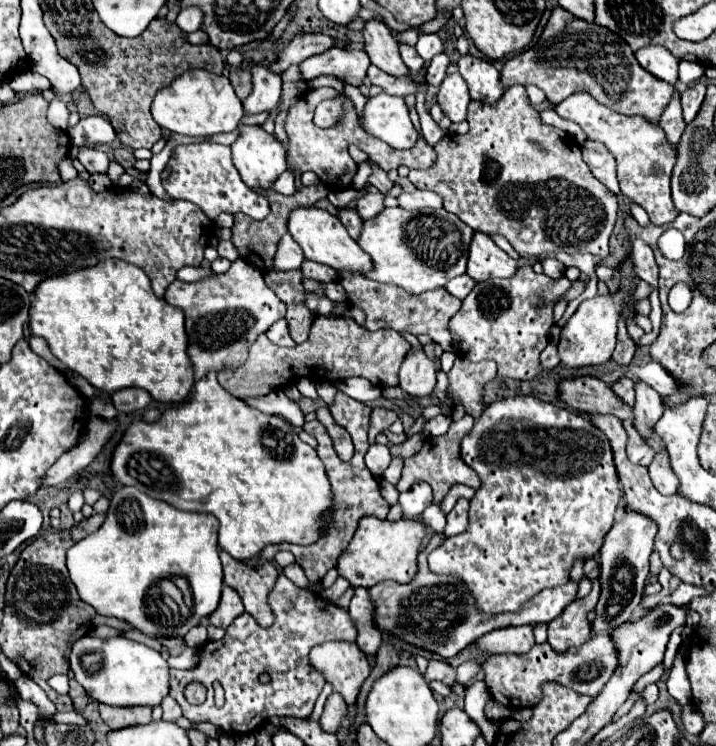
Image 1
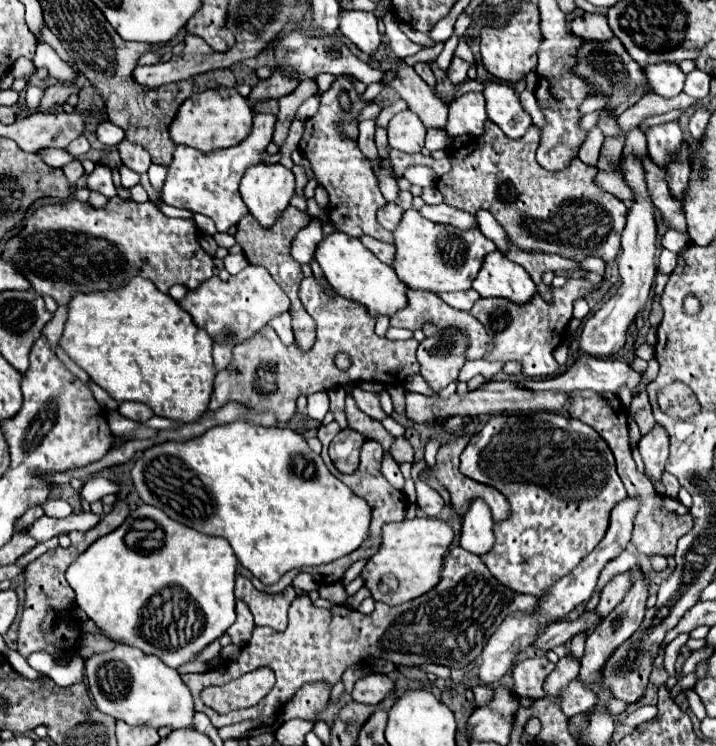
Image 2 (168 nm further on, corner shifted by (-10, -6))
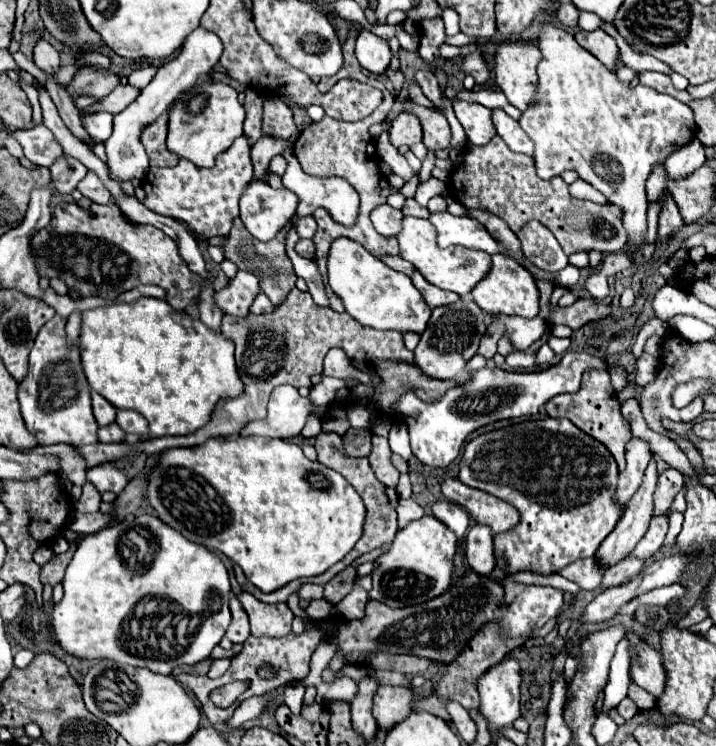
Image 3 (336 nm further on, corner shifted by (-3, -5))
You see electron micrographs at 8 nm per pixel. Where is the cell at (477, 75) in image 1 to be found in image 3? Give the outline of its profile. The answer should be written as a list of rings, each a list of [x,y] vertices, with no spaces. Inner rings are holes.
[[[494,109],[492,111],[492,119],[494,119],[494,125],[496,125],[498,135],[506,141],[506,145],[512,151],[532,157],[532,139],[528,139],[528,135],[524,135],[524,131],[518,125],[518,121],[514,121],[510,115],[506,115],[500,109]]]

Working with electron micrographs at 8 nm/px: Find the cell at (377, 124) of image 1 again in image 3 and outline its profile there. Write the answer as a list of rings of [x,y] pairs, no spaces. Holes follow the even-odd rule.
[[[400,113],[394,121],[392,121],[392,129],[390,129],[390,143],[394,147],[402,147],[408,145],[412,147],[414,143],[422,141],[422,125],[420,119],[412,113]]]

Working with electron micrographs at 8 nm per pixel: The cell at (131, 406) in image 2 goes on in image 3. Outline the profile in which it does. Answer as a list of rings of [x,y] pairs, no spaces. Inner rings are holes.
[[[118,411],[118,417],[116,417],[116,423],[122,427],[122,431],[126,431],[126,433],[138,433],[140,435],[140,439],[144,441],[144,439],[150,439],[150,435],[148,435],[148,423],[146,423],[146,419],[140,415],[140,413],[136,413],[136,411]]]

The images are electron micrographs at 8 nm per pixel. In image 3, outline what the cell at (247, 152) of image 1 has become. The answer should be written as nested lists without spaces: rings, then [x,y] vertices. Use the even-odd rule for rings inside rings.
[[[256,179],[248,185],[240,199],[240,219],[258,241],[274,239],[296,213],[296,193],[288,189],[272,189]]]

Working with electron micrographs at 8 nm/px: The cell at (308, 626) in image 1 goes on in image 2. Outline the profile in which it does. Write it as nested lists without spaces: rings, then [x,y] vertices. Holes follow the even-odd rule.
[[[453,546],[451,552],[443,558],[439,584],[431,592],[411,602],[403,602],[401,606],[375,602],[375,610],[371,614],[361,614],[347,606],[337,606],[333,610],[319,608],[311,602],[307,594],[301,594],[293,600],[289,608],[289,626],[285,632],[255,628],[251,640],[241,648],[237,660],[225,660],[213,670],[207,670],[203,674],[183,674],[181,678],[193,694],[195,710],[205,712],[215,728],[245,720],[265,722],[277,716],[303,684],[325,682],[329,686],[335,686],[341,680],[341,674],[351,664],[359,664],[371,656],[407,666],[441,664],[447,668],[465,668],[481,654],[491,634],[503,624],[509,614],[535,614],[537,608],[539,598],[517,594],[505,588],[489,574],[479,556],[463,550],[461,546]],[[259,666],[271,668],[277,676],[273,690],[259,704],[245,710],[233,710],[229,714],[217,714],[201,702],[199,692],[205,686],[227,684]]]

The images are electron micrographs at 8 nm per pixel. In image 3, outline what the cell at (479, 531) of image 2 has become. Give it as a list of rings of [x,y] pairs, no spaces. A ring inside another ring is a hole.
[[[476,525],[466,535],[466,557],[472,571],[480,575],[490,575],[494,569],[494,547],[492,529],[486,525]]]

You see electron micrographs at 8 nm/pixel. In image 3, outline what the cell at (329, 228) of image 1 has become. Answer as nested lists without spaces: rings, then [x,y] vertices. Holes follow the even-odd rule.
[[[336,239],[328,255],[328,277],[332,291],[344,301],[346,311],[358,321],[374,329],[396,329],[400,333],[418,333],[422,335],[430,319],[430,307],[412,285],[410,277],[390,269],[380,259],[370,255],[360,243],[350,239]]]

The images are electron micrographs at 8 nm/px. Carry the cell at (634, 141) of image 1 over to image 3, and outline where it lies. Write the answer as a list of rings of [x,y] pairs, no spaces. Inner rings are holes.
[[[576,179],[570,185],[570,193],[576,199],[588,199],[588,201],[594,201],[594,203],[606,203],[606,197],[600,191],[596,191],[592,185],[588,185],[586,181],[582,181],[582,179]]]

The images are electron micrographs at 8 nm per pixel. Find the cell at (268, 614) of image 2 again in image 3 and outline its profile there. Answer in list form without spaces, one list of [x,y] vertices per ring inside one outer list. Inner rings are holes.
[[[240,593],[238,599],[250,617],[250,629],[254,637],[284,637],[292,631],[294,615],[288,605],[266,605],[250,593]]]

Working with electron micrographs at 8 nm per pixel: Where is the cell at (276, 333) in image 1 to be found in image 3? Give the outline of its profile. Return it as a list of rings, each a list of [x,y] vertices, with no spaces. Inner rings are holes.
[[[258,293],[256,299],[252,301],[252,307],[250,307],[252,313],[270,313],[272,309],[274,309],[274,305],[270,303],[270,299],[264,293]]]

